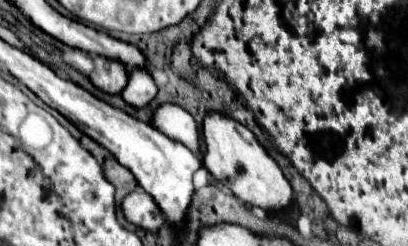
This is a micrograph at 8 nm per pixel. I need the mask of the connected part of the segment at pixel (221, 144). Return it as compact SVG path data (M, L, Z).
M209 112L203 120L203 142L205 156L203 164L213 174L213 178L229 188L239 200L251 206L259 206L263 210L283 210L293 200L293 188L283 176L277 162L265 152L265 148L257 142L253 132L245 128L241 122L233 120L223 112Z

